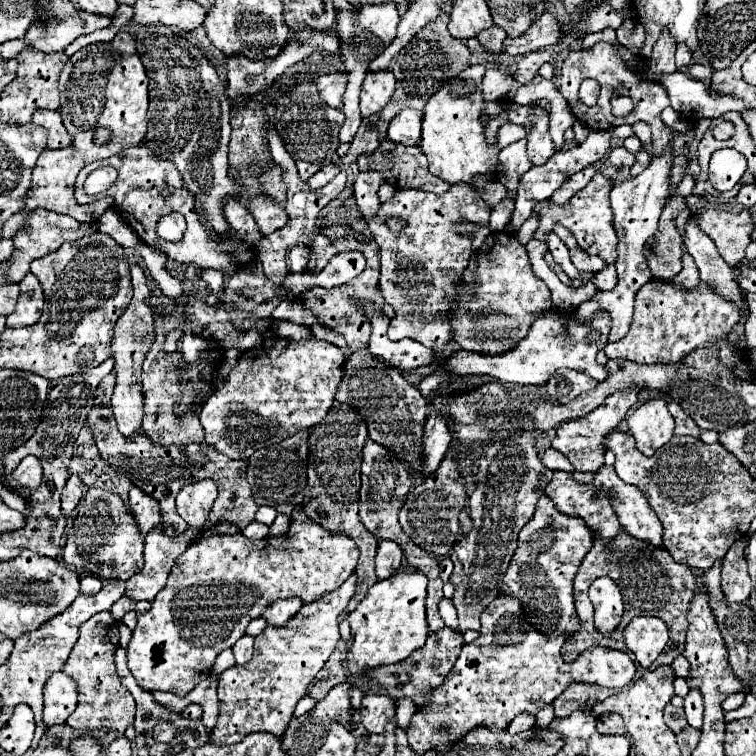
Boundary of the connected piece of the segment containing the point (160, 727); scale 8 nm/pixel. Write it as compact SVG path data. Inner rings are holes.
M158 721L156 727L154 727L154 731L152 731L152 735L154 735L154 739L156 739L158 743L168 743L168 741L174 739L176 729L174 729L174 725L170 725L170 723L166 723L166 721Z

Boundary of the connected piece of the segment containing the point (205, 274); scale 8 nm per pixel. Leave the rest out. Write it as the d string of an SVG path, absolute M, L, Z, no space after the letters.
M202 269L202 271L200 271L200 277L210 285L210 289L214 291L214 295L218 295L218 293L222 291L222 285L224 285L224 275L222 275L222 271Z

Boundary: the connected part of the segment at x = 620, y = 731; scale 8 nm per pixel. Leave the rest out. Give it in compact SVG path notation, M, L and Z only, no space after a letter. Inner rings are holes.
M609 713L599 717L596 721L596 727L600 734L626 735L628 733L622 717L617 713Z

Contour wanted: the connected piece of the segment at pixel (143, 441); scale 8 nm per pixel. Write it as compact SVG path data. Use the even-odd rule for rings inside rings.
M110 373L102 379L102 383L96 389L100 395L96 395L94 405L88 413L88 425L90 425L92 437L96 441L96 447L102 455L102 459L106 461L106 465L110 465L118 475L124 475L126 479L130 479L132 485L136 485L138 489L142 489L146 495L154 497L160 503L162 527L164 527L166 535L178 537L188 529L188 523L176 513L174 497L184 485L204 479L204 477L210 477L218 485L220 495L214 505L214 513L208 517L208 521L200 529L200 535L196 539L192 539L192 543L196 543L200 539L208 539L212 535L242 533L244 527L254 521L254 515L258 511L258 505L252 497L252 491L250 491L250 485L246 479L246 463L242 463L242 473L234 473L236 471L236 469L232 469L234 461L218 455L218 451L214 451L214 447L206 447L204 443L202 443L202 447L190 445L186 451L178 451L178 447L154 447L144 435L130 437L130 439L120 435L120 431L116 427L116 419L112 417L112 407L110 407L114 381L116 381L114 373Z

